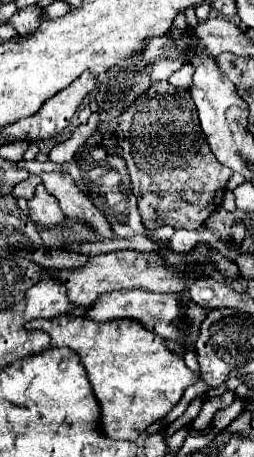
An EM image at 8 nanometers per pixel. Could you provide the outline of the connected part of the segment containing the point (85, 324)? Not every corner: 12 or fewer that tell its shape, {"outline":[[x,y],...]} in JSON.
{"outline":[[133,319],[27,329],[75,349],[111,439],[139,435],[197,383]]}

